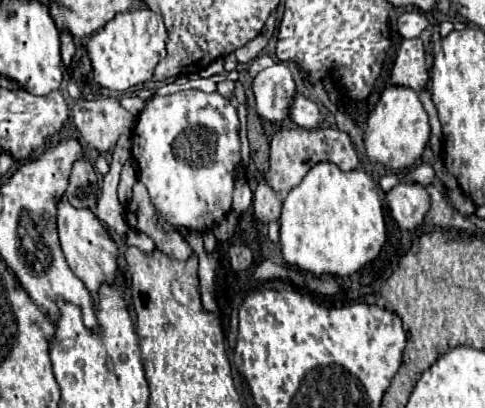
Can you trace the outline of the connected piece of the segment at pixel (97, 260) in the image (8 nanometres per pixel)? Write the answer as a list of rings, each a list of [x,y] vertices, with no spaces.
[[[65,198],[59,202],[59,208],[57,208],[57,230],[59,230],[63,254],[71,270],[85,284],[91,296],[99,300],[99,288],[103,284],[115,284],[117,280],[117,256],[119,256],[117,242],[91,210],[73,208]]]

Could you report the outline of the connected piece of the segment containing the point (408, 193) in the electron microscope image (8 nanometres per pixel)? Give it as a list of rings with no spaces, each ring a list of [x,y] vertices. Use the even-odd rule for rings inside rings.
[[[399,184],[387,192],[391,216],[403,230],[419,226],[431,208],[431,198],[421,184]]]

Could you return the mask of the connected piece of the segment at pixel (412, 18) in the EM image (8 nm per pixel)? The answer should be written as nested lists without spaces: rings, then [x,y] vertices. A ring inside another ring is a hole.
[[[409,10],[409,12],[405,12],[405,14],[399,16],[397,26],[399,26],[399,34],[403,38],[417,38],[429,26],[429,22],[427,22],[427,18],[425,18],[423,12]]]

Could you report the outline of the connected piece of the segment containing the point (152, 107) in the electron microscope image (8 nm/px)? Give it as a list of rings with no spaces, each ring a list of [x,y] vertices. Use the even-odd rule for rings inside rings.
[[[201,90],[153,96],[139,112],[131,142],[131,154],[137,162],[137,176],[147,186],[151,202],[165,222],[171,226],[185,226],[197,232],[207,232],[231,210],[231,194],[235,188],[237,166],[241,162],[241,142],[237,110],[225,96],[219,92],[207,94]]]

